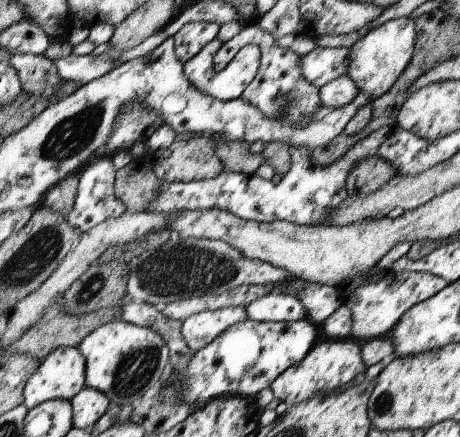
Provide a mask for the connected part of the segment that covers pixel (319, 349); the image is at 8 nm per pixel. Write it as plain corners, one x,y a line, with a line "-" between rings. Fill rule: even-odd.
350,339
320,341
308,352
308,355
295,366
290,366
271,384
270,389
276,399
284,401
288,406
308,401
321,392
333,392
356,379
359,374
366,373
367,365
361,356
361,346

